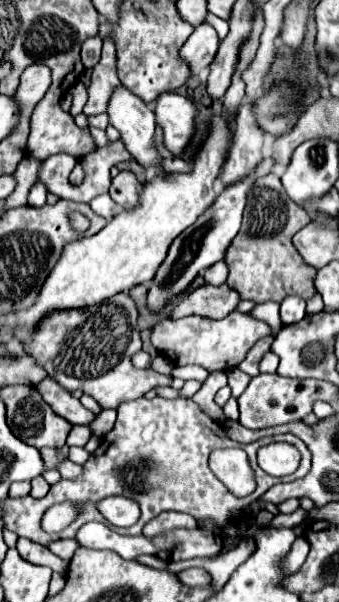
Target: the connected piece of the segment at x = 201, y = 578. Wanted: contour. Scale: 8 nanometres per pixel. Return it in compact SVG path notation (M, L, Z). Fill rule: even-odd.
M189 568L189 570L183 570L177 574L177 578L187 584L187 586L203 586L211 580L211 576L203 570L203 568Z

